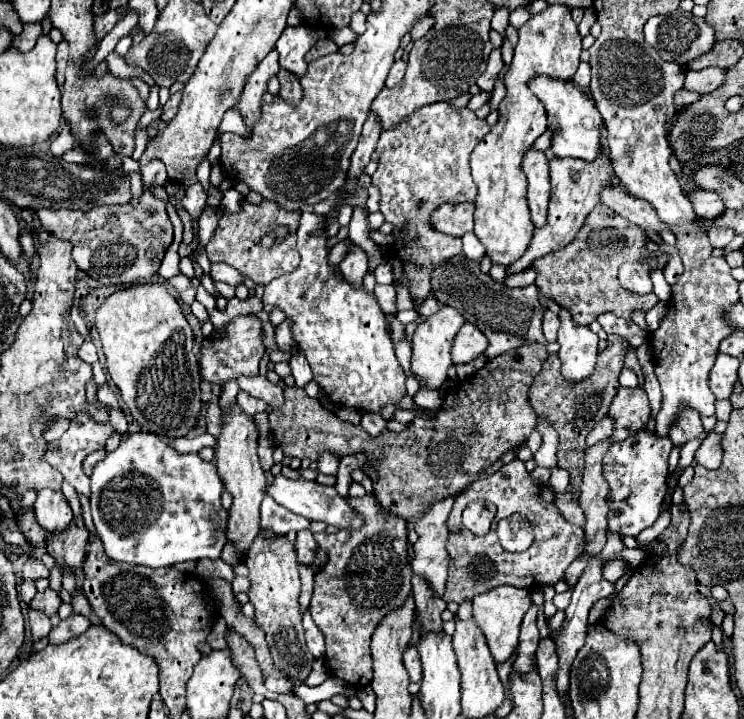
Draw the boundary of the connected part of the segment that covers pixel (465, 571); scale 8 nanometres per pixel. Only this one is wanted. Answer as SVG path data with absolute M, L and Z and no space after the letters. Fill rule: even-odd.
M515 458L509 464L503 464L497 472L491 476L473 482L465 492L461 492L455 498L455 504L449 514L449 544L447 550L451 552L451 568L449 568L449 578L447 578L447 588L443 594L445 602L467 602L473 600L475 596L489 592L497 586L511 584L515 588L527 588L527 590L539 590L541 586L555 584L567 566L583 554L585 550L585 532L583 528L569 524L561 512L555 506L555 492L551 492L549 486L535 484L525 468L525 464ZM475 500L487 500L497 504L497 516L495 522L511 516L511 514L523 514L527 518L533 516L533 530L535 530L535 540L529 546L529 550L521 554L511 554L501 548L497 542L497 536L493 532L495 524L491 526L491 532L487 536L475 536L471 534L463 524L461 524L461 512L465 510L467 504Z

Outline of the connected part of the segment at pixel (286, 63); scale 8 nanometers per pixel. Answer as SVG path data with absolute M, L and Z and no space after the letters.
M305 24L299 26L287 26L281 34L281 38L275 44L275 50L279 52L279 64L281 68L289 70L297 78L303 78L307 74L307 62L305 54L319 42L319 32L307 28Z

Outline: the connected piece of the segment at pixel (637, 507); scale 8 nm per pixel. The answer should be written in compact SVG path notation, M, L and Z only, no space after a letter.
M637 432L613 446L605 454L605 478L609 482L609 530L619 536L637 536L641 530L651 526L659 512L661 502L667 494L667 458L673 444L671 440L659 440L649 432Z

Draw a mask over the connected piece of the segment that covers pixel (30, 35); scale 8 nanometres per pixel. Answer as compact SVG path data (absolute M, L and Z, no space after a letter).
M25 24L23 32L13 38L11 48L19 50L19 52L27 52L27 50L31 50L35 46L39 36L41 36L41 24Z

